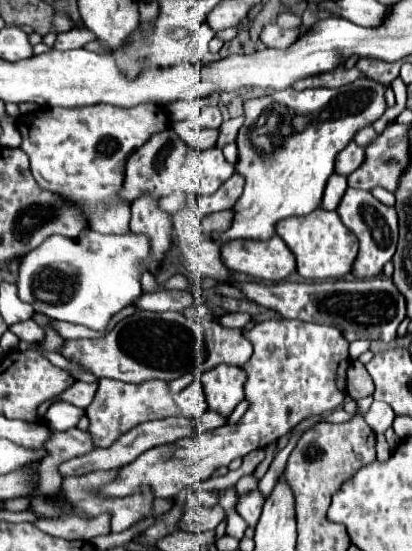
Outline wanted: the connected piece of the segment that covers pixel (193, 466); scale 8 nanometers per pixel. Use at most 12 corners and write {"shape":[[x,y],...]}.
{"shape":[[339,328],[245,330],[249,408],[143,452],[97,496],[173,498],[347,396]]}

